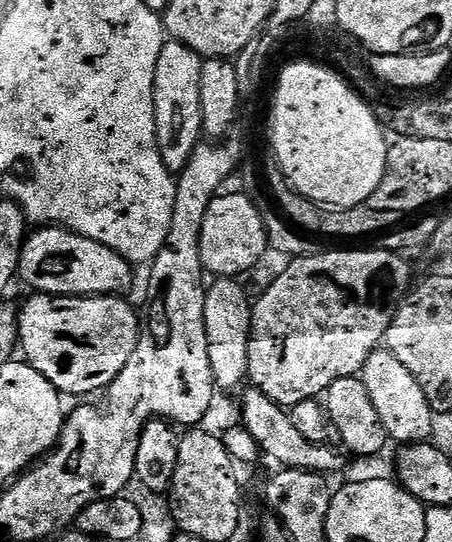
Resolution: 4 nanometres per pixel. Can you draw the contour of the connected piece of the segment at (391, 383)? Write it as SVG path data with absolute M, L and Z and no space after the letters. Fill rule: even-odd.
M378 347L361 368L359 376L363 387L367 387L367 395L371 395L371 403L375 403L375 411L379 411L386 434L392 440L394 437L397 443L428 442L433 437L435 414L427 403L427 395L423 395L423 387L419 387L415 375L411 375L411 371L407 371L407 367L403 367L388 349Z

